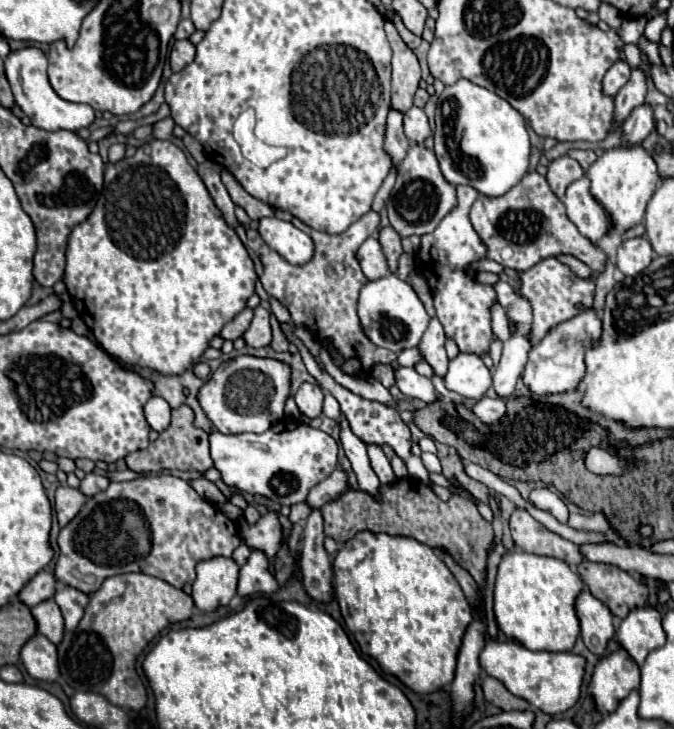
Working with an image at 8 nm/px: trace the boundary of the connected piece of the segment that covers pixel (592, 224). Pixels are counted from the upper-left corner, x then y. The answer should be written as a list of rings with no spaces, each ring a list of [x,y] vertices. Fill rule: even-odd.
[[[583,176],[567,188],[565,200],[569,220],[579,228],[583,236],[587,236],[593,244],[597,244],[609,230],[609,216],[597,204],[597,200],[589,194],[589,178]]]

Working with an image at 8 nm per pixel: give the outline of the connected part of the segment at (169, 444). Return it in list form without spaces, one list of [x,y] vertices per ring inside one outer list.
[[[181,404],[179,408],[171,410],[171,424],[167,430],[159,434],[155,442],[151,442],[145,450],[133,452],[125,456],[125,464],[133,472],[141,474],[155,474],[155,472],[171,472],[171,470],[187,470],[187,472],[205,472],[213,466],[209,456],[209,438],[207,432],[201,428],[195,428],[193,424],[193,410],[187,404]]]

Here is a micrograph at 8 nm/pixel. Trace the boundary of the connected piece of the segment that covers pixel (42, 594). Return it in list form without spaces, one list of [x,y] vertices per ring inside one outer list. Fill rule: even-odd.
[[[41,570],[39,574],[35,574],[17,594],[17,598],[25,604],[25,606],[35,606],[47,598],[53,598],[55,594],[55,582],[57,578],[53,576],[53,572],[49,570]]]

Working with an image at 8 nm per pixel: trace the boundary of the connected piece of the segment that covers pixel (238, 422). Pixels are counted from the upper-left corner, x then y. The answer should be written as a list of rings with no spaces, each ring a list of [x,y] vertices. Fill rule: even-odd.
[[[239,356],[233,360],[223,362],[213,376],[205,382],[205,386],[199,390],[199,402],[211,420],[211,424],[223,432],[223,434],[239,434],[239,432],[265,432],[275,422],[283,418],[283,406],[289,396],[289,368],[271,358],[255,358],[255,356]]]

